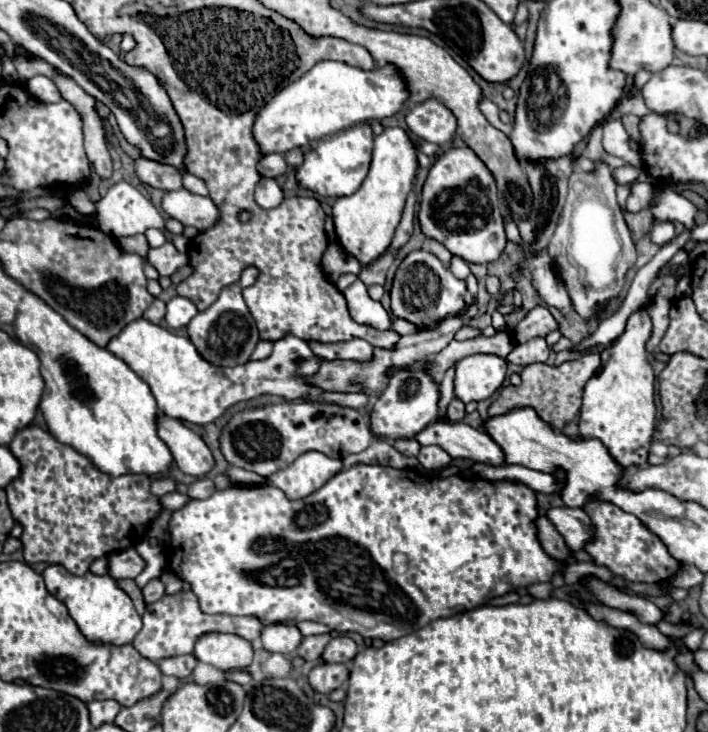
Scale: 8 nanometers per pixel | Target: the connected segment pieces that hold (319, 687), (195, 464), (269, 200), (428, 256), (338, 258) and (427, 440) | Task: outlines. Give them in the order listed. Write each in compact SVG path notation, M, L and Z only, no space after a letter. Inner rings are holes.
M320 663L316 665L310 673L308 673L308 683L312 685L314 691L318 693L332 693L334 689L344 687L344 683L348 681L348 667L346 665L328 665L328 663Z
M158 415L156 425L158 425L158 437L172 451L180 471L194 477L204 477L214 467L214 459L208 445L182 421L168 415Z
M262 177L258 181L258 185L256 185L254 197L256 197L256 203L262 209L272 209L272 207L278 207L284 201L284 191L282 191L282 187L274 179Z
M418 249L398 269L398 277L390 289L392 299L392 315L398 319L406 319L414 323L420 331L428 331L438 327L444 319L456 315L464 305L464 281L456 279L452 271L430 251Z
M330 245L330 247L324 251L324 255L322 255L322 271L324 271L324 275L328 277L328 281L336 283L338 277L344 275L344 273L354 273L354 275L358 275L358 273L362 271L362 265L360 265L356 259L350 259L350 257L342 255L342 253L338 251L338 247L332 247L332 245Z
M434 421L426 429L416 433L414 439L420 445L438 445L454 459L462 457L488 465L504 465L504 453L492 441L492 437L466 423Z

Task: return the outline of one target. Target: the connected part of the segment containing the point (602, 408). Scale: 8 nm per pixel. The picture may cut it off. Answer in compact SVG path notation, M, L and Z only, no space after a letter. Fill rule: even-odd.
M644 309L634 311L628 317L624 333L600 351L602 363L600 363L598 371L592 375L592 379L586 383L586 389L584 389L584 401L582 401L582 411L580 411L580 437L598 437L608 447L610 455L624 469L630 465L646 463L650 439L656 429L656 425L654 425L654 419L656 419L654 369L652 369L652 363L648 361L648 349L646 349L650 335L652 335L652 319L648 317L648 313Z

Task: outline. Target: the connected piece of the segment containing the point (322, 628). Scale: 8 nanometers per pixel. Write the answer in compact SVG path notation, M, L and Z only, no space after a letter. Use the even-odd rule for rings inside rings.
M300 621L296 625L300 629L300 633L306 637L306 635L318 635L318 633L330 633L330 629L322 623L314 623L314 621Z

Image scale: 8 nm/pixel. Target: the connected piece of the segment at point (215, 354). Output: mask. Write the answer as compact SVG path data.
M230 285L224 287L224 291L220 293L218 301L214 305L210 305L206 311L200 311L192 323L188 323L188 333L190 333L190 341L196 345L196 349L200 351L200 355L204 355L204 359L208 359L210 363L216 365L242 365L250 359L260 335L256 329L256 323L242 299L242 287L240 285Z

